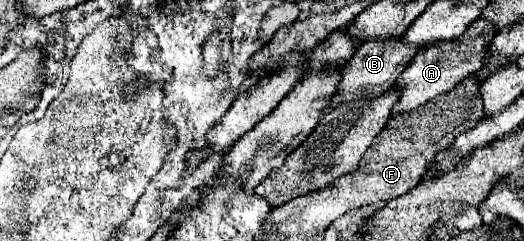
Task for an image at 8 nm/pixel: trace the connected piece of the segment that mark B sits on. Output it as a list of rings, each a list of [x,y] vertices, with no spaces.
[[[399,40],[363,42],[361,48],[357,48],[355,54],[349,58],[349,68],[341,72],[341,88],[337,88],[337,96],[333,96],[333,104],[329,104],[329,108],[341,106],[349,100],[373,100],[373,96],[387,92],[417,52],[417,48],[409,48]]]

